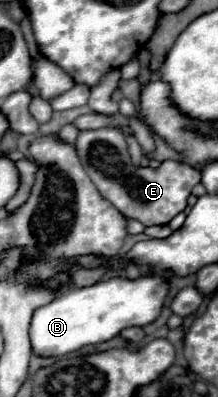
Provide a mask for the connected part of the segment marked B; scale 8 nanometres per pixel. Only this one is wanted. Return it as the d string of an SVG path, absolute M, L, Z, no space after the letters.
M157 273L137 279L111 277L83 289L63 289L63 293L45 307L39 307L31 321L31 345L39 357L61 357L87 345L105 343L127 327L145 327L153 323L169 295L169 281Z

